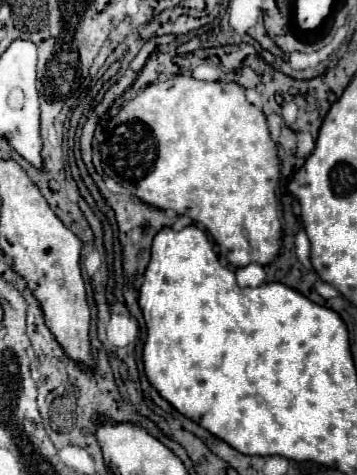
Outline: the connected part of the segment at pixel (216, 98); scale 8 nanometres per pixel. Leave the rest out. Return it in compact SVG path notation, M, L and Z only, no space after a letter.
M175 77L175 79L167 79L167 81L155 81L151 83L141 95L137 95L135 99L131 99L121 111L119 115L111 121L109 131L107 131L107 139L103 145L103 155L101 155L101 165L105 175L109 175L111 179L115 179L119 185L123 185L125 189L129 189L133 195L137 195L141 201L155 205L159 209L173 209L179 215L191 215L191 219L197 225L203 225L215 239L215 243L219 245L219 253L227 257L227 261L235 267L245 267L249 263L259 263L259 265L267 265L275 259L281 247L282 238L282 221L278 211L278 197L275 197L275 187L279 185L279 175L281 175L281 163L277 157L277 143L271 139L269 129L267 129L267 121L265 121L265 113L259 111L259 107L255 107L253 103L249 103L245 99L245 89L237 83L227 83L227 81L197 81L193 77Z

